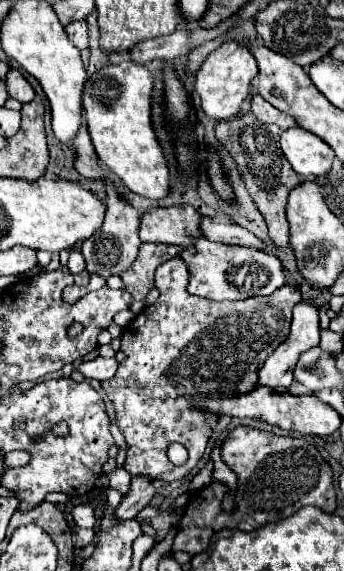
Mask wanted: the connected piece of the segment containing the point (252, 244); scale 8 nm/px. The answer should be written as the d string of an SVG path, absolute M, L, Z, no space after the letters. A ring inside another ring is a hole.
M208 216L200 218L200 232L204 238L212 242L224 242L224 244L236 244L236 246L248 246L248 248L264 248L264 244L252 232L244 230L242 226L214 222Z

